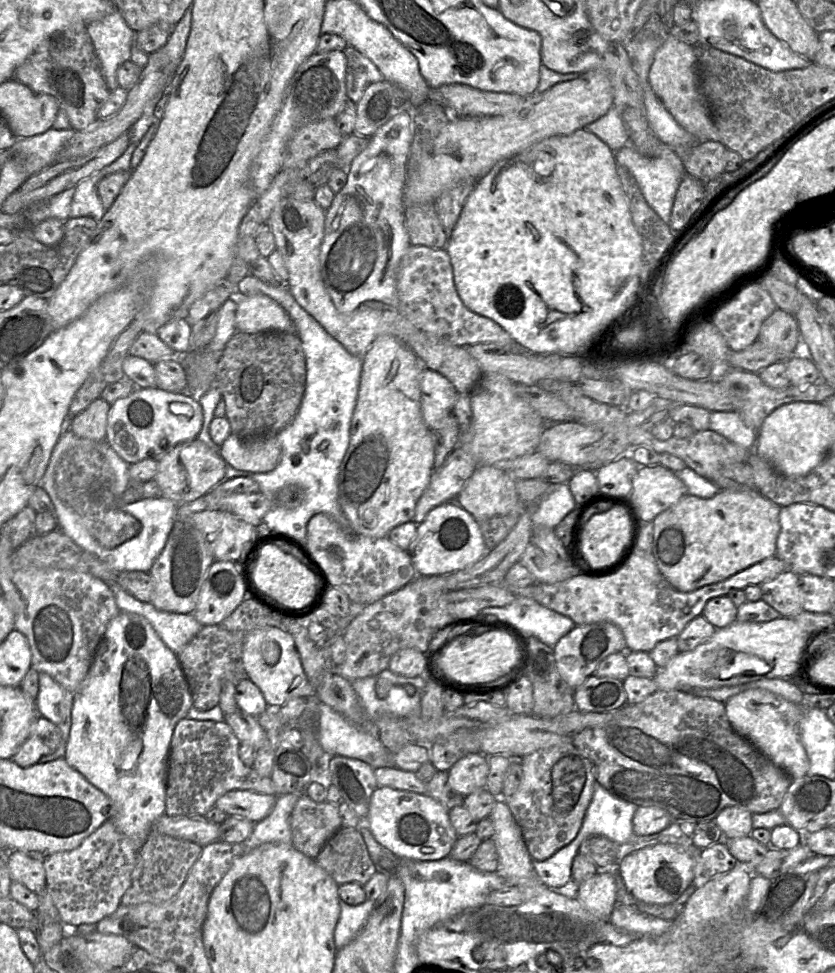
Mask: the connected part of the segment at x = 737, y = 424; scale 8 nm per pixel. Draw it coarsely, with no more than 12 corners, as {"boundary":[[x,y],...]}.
{"boundary":[[710,412],[709,430],[749,451],[757,432],[738,412]]}

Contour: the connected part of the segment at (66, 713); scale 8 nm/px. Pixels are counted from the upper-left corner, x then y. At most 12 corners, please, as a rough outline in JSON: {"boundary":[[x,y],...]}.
{"boundary":[[39,673],[35,700],[39,715],[61,732],[57,749],[39,760],[66,752],[73,692],[49,674]]}

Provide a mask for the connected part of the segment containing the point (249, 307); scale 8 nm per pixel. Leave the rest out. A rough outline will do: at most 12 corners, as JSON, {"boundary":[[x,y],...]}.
{"boundary":[[263,294],[237,296],[237,331],[296,334],[287,312]]}

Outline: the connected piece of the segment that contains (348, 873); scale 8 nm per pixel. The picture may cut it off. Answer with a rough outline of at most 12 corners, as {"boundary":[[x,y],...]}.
{"boundary":[[339,828],[315,860],[338,885],[377,872],[363,836]]}

